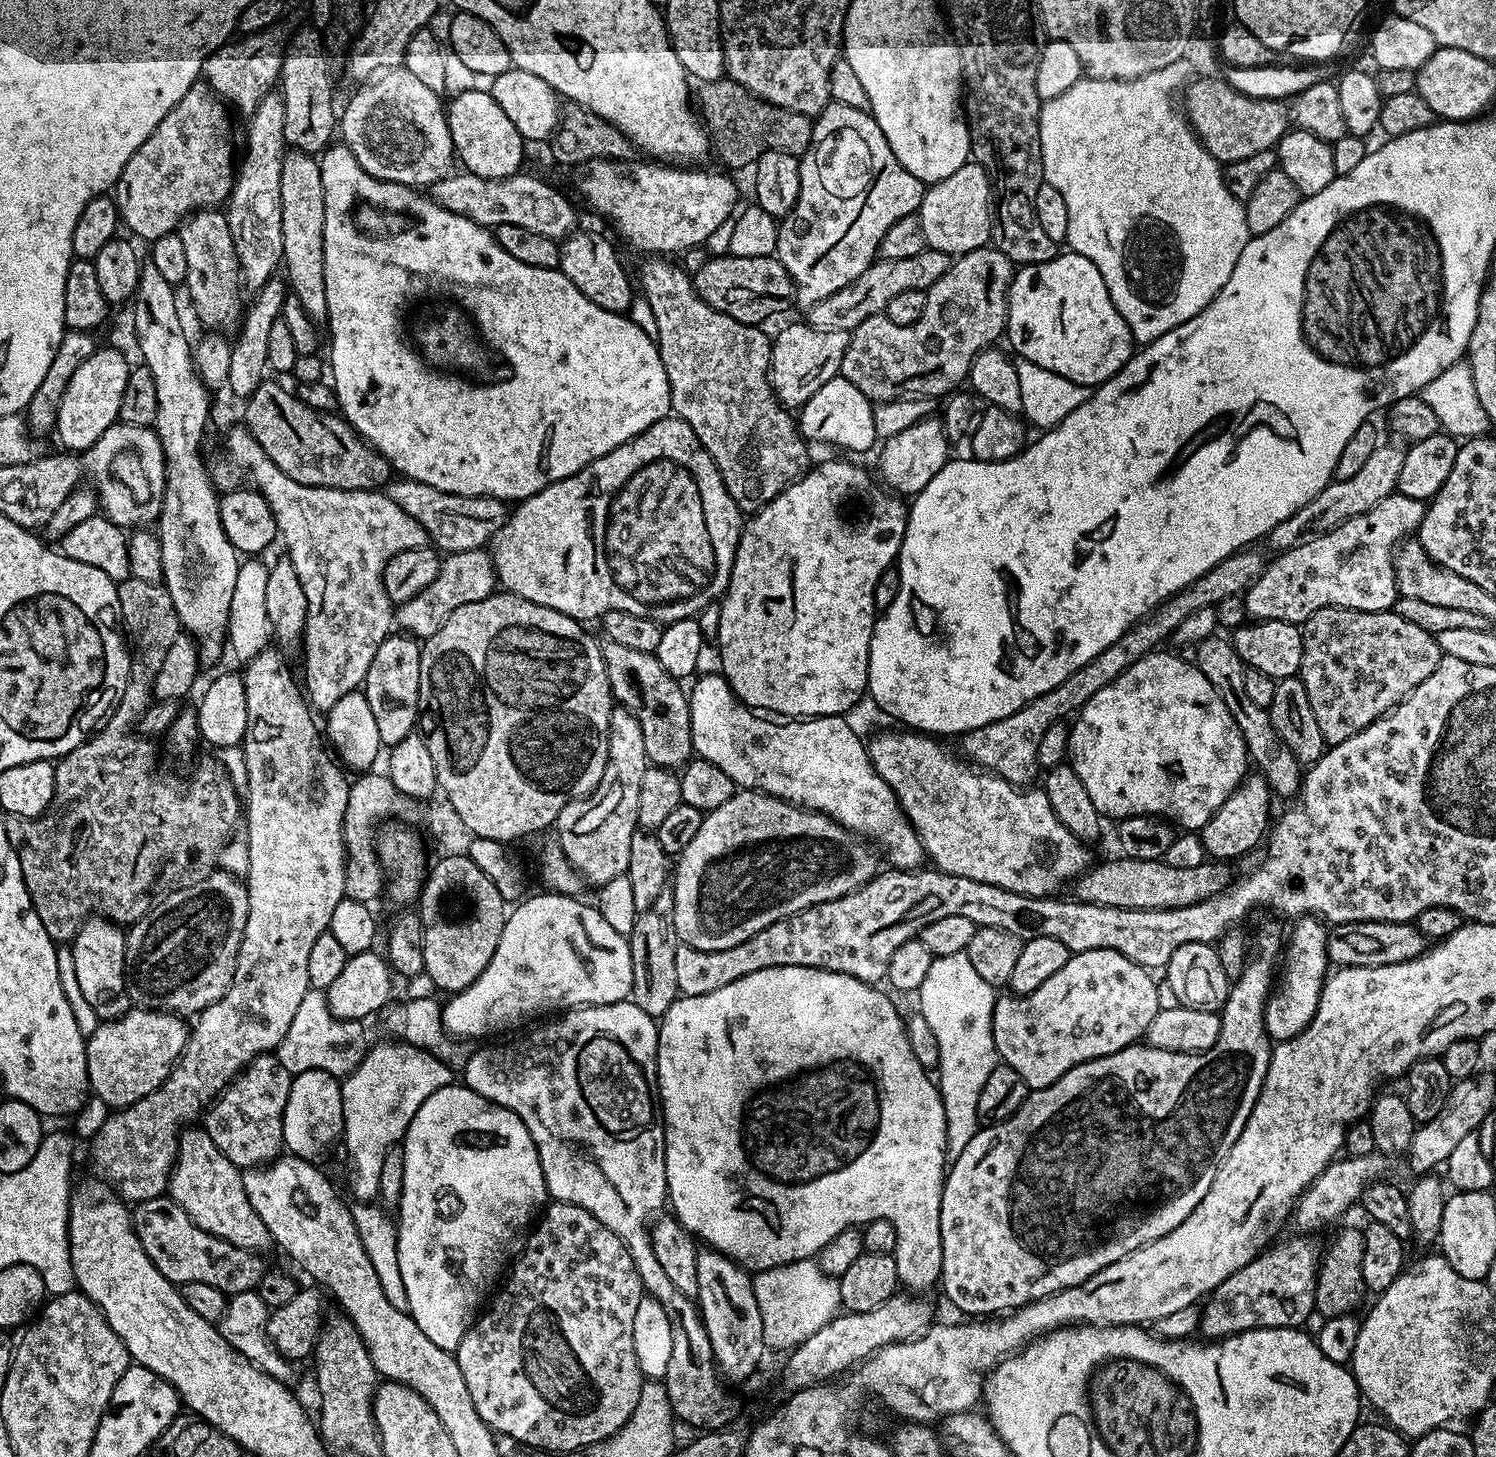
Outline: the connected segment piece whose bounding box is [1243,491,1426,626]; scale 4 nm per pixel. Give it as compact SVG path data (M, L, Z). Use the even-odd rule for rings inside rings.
M1400 492L1382 498L1374 510L1358 514L1342 522L1334 530L1315 536L1302 546L1294 546L1288 552L1275 555L1265 565L1264 572L1243 593L1244 611L1253 621L1281 620L1297 626L1323 608L1357 608L1363 612L1386 612L1397 607L1398 589L1396 587L1395 555L1398 545L1409 534L1415 533L1424 517L1425 501L1415 500Z

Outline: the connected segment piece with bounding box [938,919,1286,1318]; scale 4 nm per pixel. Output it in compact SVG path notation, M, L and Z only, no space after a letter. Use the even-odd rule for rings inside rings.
M1276 920L1262 921L1256 928L1256 937L1253 940L1251 937L1250 958L1245 959L1240 977L1231 981L1228 1003L1222 1009L1220 1033L1214 1046L1200 1052L1175 1052L1153 1048L1147 1042L1137 1042L1109 1056L1082 1062L1074 1066L1074 1070L1062 1074L1058 1082L1029 1091L1022 1106L1018 1106L1018 1110L1010 1118L1000 1124L981 1127L980 1131L974 1134L974 1138L970 1138L966 1150L962 1150L962 1154L958 1154L958 1158L951 1161L944 1177L940 1207L942 1270L938 1284L941 1289L944 1287L945 1298L958 1311L969 1312L969 1317L972 1318L988 1318L993 1314L1004 1314L1024 1304L1052 1296L1070 1286L1078 1286L1086 1282L1086 1278L1098 1274L1098 1270L1118 1262L1118 1258L1126 1258L1126 1254L1162 1238L1162 1234L1170 1234L1170 1230L1182 1223L1190 1214L1190 1210L1194 1210L1194 1206L1198 1206L1198 1202L1206 1198L1210 1182L1214 1182L1222 1162L1230 1154L1234 1142L1238 1142L1238 1134L1242 1134L1254 1110L1254 1102L1258 1102L1258 1094L1262 1090L1262 1082L1270 1066L1274 1044L1264 1025L1264 1015L1268 998L1274 991L1272 971L1275 968L1277 971L1277 957L1281 955L1282 941L1286 936L1285 929L1284 932L1280 929L1281 921Z

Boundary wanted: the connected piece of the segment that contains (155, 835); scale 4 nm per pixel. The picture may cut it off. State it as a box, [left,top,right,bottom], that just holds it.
[3,575,242,942]

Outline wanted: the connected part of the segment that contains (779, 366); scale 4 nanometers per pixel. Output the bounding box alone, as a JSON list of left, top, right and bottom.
[768,322,849,410]

